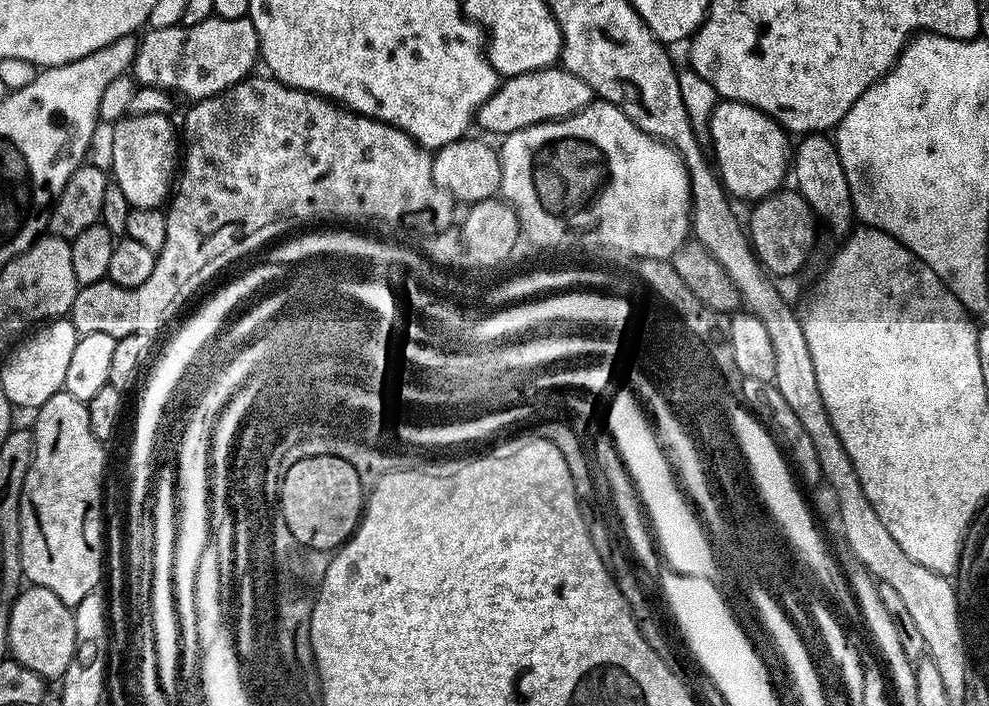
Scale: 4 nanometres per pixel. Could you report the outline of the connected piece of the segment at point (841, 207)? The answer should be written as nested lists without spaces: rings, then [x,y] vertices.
[[[809,132],[799,137],[800,145],[794,148],[794,180],[796,176],[795,191],[810,205],[821,221],[828,223],[832,232],[837,232],[840,238],[847,237],[854,228],[854,213],[852,211],[852,195],[846,178],[846,170],[842,170],[842,158],[838,158],[836,141],[831,135],[823,132]]]

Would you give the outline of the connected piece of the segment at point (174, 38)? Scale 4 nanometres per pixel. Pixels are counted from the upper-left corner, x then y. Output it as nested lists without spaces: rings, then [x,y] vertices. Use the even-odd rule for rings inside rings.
[[[214,14],[206,22],[198,22],[194,26],[173,22],[169,28],[151,28],[149,27],[139,37],[136,57],[130,69],[137,85],[145,84],[161,88],[177,97],[185,96],[188,102],[195,102],[216,96],[219,92],[232,88],[240,80],[248,79],[250,73],[255,69],[252,67],[258,64],[260,54],[258,34],[252,23],[246,18],[222,18]]]

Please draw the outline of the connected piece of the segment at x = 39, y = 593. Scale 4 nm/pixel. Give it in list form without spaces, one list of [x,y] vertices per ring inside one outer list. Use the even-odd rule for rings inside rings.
[[[28,586],[20,594],[10,604],[8,613],[8,650],[11,659],[34,670],[34,674],[43,676],[45,681],[59,681],[66,674],[76,649],[73,609],[45,588]]]

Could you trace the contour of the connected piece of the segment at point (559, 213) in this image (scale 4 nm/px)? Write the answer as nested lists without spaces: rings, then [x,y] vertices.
[[[593,99],[580,112],[572,116],[564,116],[561,120],[546,120],[542,124],[531,124],[522,130],[514,130],[503,137],[498,144],[502,178],[500,179],[499,195],[511,204],[520,220],[520,227],[525,237],[529,236],[540,248],[556,248],[567,240],[577,240],[580,244],[605,244],[608,248],[617,248],[617,253],[630,256],[645,256],[666,260],[671,258],[676,251],[689,239],[692,227],[692,191],[690,178],[682,158],[669,144],[662,140],[655,140],[646,134],[618,106],[608,100]]]

